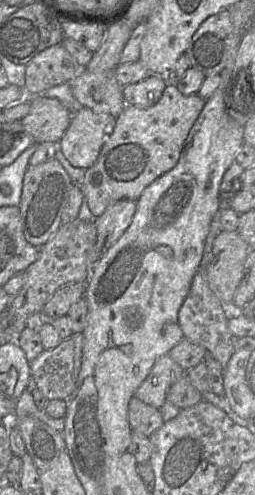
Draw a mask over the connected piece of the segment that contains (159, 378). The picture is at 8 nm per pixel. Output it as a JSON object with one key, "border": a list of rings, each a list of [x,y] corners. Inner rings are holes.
{"border":[[[169,354],[162,355],[155,361],[134,395],[144,403],[159,409],[167,400],[168,389],[185,374],[186,371]]]}

